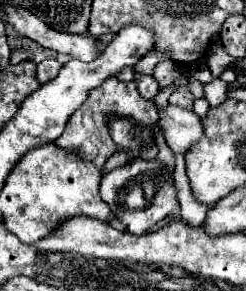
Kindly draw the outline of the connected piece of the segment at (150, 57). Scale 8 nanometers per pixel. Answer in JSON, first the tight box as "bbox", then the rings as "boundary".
{"bbox":[135,51,169,75],"boundary":[[[151,51],[151,53],[147,53],[139,63],[137,63],[137,67],[135,67],[135,71],[139,71],[139,73],[145,73],[145,75],[153,75],[153,69],[155,69],[155,65],[159,63],[159,61],[165,61],[165,59],[169,59],[167,55],[163,55],[163,53],[157,53],[157,51]]]}

